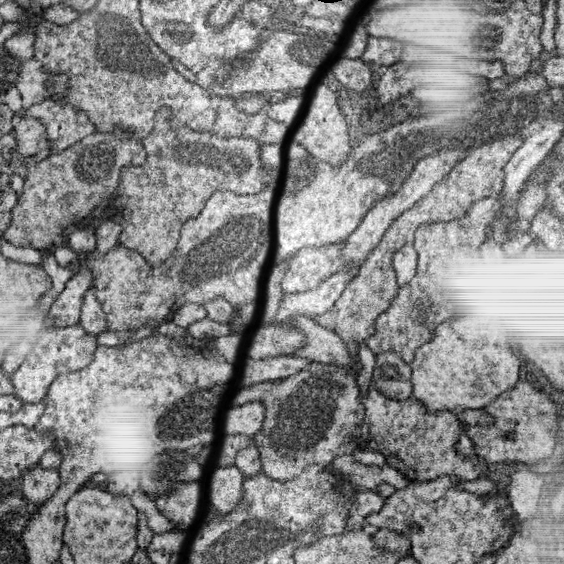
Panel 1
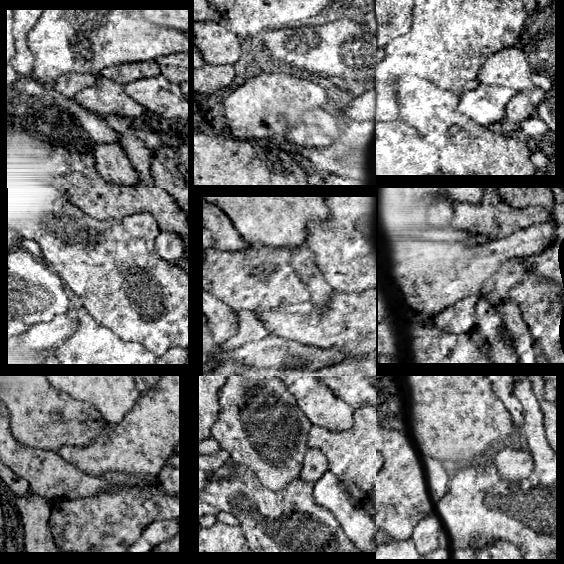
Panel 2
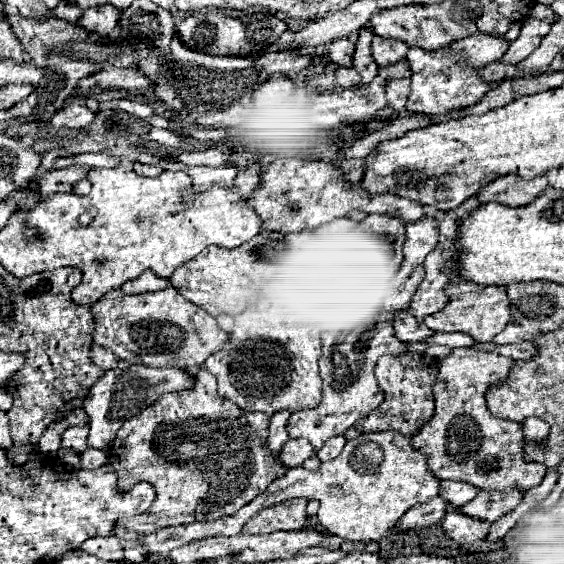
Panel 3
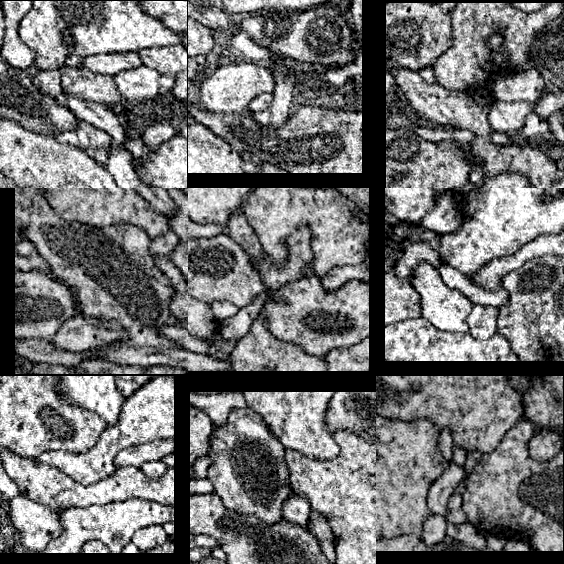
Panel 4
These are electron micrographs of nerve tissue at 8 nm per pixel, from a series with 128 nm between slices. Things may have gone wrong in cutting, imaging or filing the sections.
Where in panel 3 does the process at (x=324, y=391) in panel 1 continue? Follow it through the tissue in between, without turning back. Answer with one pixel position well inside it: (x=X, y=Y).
(x=290, y=515)

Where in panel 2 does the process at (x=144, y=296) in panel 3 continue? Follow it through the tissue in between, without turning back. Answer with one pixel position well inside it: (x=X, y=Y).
(x=360, y=322)

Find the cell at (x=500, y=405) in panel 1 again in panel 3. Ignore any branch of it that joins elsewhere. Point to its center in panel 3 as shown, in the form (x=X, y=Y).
(x=463, y=442)

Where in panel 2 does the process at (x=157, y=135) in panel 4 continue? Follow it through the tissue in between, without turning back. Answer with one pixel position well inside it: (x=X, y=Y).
(x=210, y=230)

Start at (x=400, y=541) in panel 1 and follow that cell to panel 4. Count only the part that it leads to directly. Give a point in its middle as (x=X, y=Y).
(x=147, y=538)

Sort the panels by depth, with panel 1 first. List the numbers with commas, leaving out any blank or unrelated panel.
1, 2, 4, 3

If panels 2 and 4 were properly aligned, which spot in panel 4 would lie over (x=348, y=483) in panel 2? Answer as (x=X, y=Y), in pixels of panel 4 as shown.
(x=333, y=511)

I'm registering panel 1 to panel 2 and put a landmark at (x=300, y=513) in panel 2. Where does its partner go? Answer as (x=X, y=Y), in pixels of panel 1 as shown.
(x=261, y=520)

